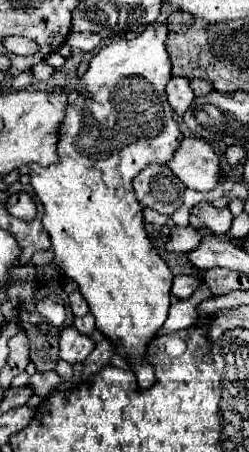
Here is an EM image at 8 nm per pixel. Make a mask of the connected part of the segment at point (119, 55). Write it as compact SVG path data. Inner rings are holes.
M167 22L149 24L135 40L119 40L103 46L91 60L85 76L67 76L65 86L85 86L89 96L73 92L69 96L67 116L63 130L59 130L59 162L47 168L33 164L31 186L43 202L45 216L43 226L51 236L55 262L61 270L77 282L79 292L89 304L89 312L95 316L95 328L109 338L117 354L121 354L137 376L137 388L147 390L157 382L155 368L147 358L147 348L167 320L171 306L171 280L167 264L147 238L143 228L143 214L135 192L131 188L133 176L139 174L147 164L165 164L171 160L183 134L173 118L173 110L167 104L165 86L171 80L171 60L165 50Z

